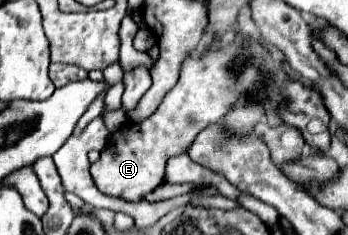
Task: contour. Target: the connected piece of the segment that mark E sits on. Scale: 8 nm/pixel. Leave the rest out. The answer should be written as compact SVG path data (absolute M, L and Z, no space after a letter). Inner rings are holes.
M236 33L234 39L224 45L214 39L214 49L206 49L200 57L186 57L182 61L178 83L166 93L164 101L152 117L142 123L126 121L120 131L116 131L102 151L100 159L90 165L96 187L112 197L122 197L126 201L140 201L142 195L154 191L164 183L164 165L172 155L186 153L188 145L196 135L210 123L220 121L238 101L262 101L266 111L276 111L284 125L296 127L308 145L324 151L330 147L330 115L322 105L322 95L314 89L302 85L302 81L286 79L282 71L282 61L274 53L254 41L254 49L248 47L248 37ZM274 81L274 83L260 83Z

